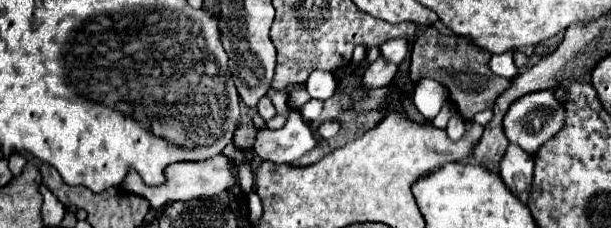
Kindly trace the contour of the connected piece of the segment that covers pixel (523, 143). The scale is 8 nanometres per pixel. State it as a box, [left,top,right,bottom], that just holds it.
[504,91,564,155]

